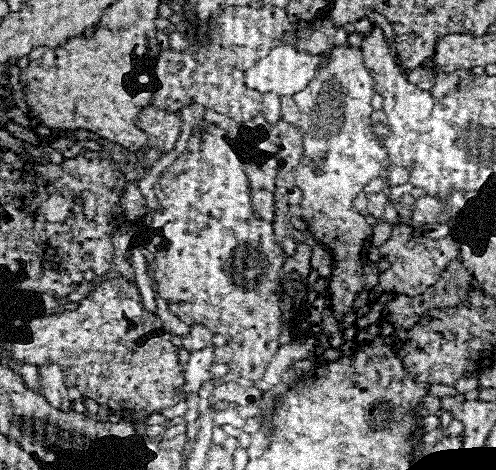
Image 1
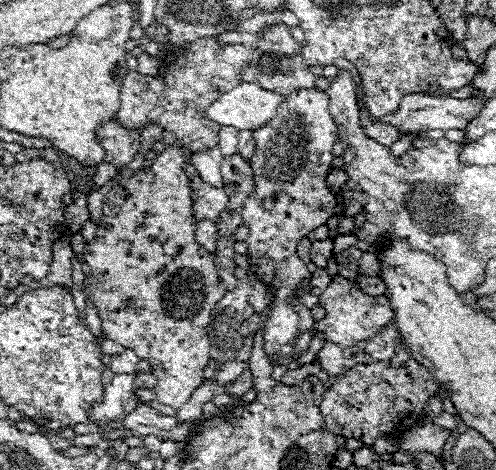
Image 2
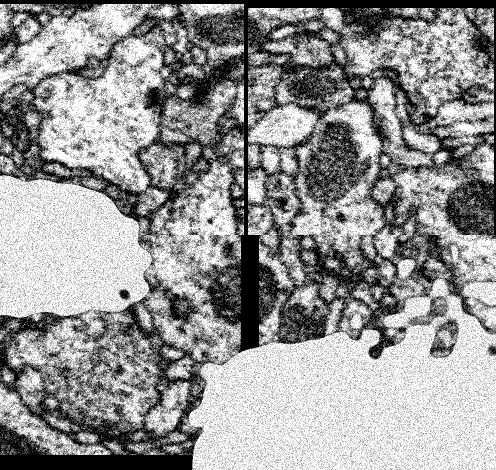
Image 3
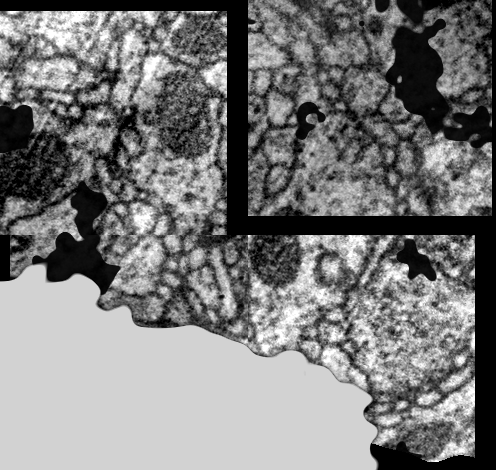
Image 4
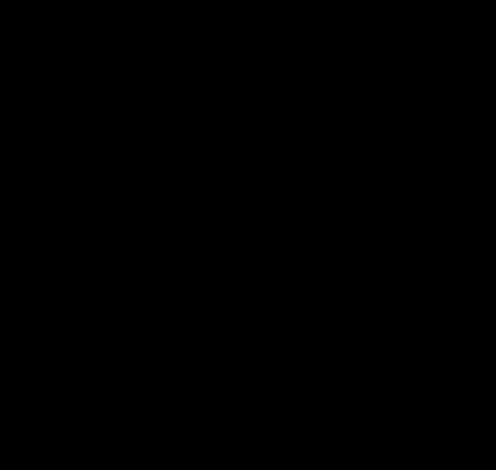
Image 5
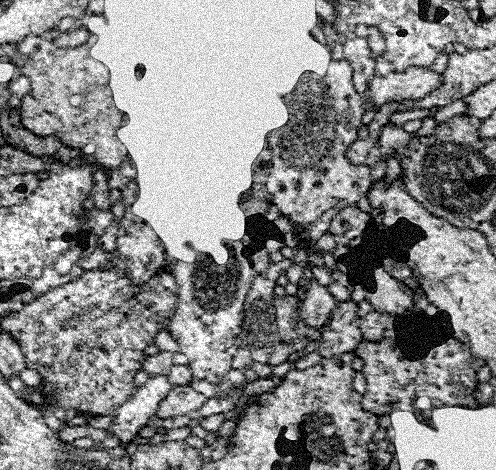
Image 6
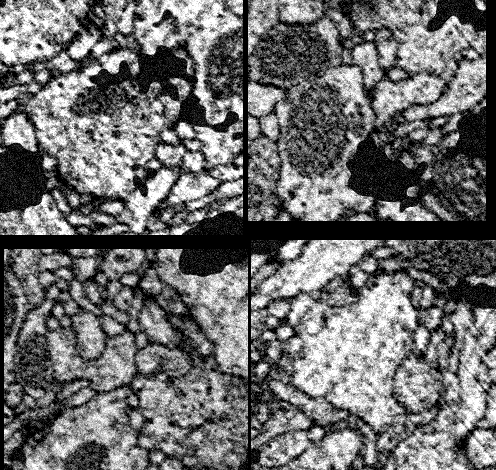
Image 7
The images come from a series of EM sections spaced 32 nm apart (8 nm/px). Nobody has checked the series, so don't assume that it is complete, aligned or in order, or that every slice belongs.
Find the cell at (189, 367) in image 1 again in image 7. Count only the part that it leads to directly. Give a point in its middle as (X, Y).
(155, 189)

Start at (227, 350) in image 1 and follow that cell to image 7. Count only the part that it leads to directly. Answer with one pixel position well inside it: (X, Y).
(192, 161)

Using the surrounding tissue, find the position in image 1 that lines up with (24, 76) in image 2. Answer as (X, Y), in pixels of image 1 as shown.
(58, 72)

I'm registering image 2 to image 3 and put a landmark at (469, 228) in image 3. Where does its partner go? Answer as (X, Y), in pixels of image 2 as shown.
(419, 222)

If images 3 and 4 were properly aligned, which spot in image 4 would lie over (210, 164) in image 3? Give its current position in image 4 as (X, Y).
(318, 91)

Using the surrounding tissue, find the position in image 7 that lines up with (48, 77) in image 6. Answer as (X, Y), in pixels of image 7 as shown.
(318, 337)

